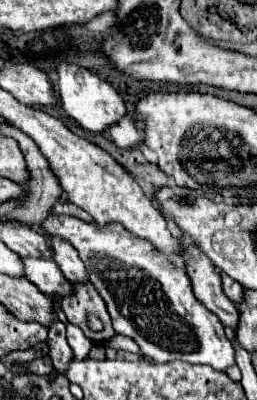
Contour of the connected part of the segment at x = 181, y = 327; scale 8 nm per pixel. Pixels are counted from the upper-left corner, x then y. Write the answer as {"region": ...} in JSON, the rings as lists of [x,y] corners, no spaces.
{"region":[[[48,216],[42,232],[68,240],[84,260],[90,284],[106,302],[112,326],[118,334],[132,338],[142,354],[154,362],[184,360],[190,364],[208,364],[216,370],[234,366],[234,348],[224,334],[220,320],[198,304],[188,274],[178,260],[168,260],[148,240],[132,236],[120,224],[100,228],[74,216]]]}

